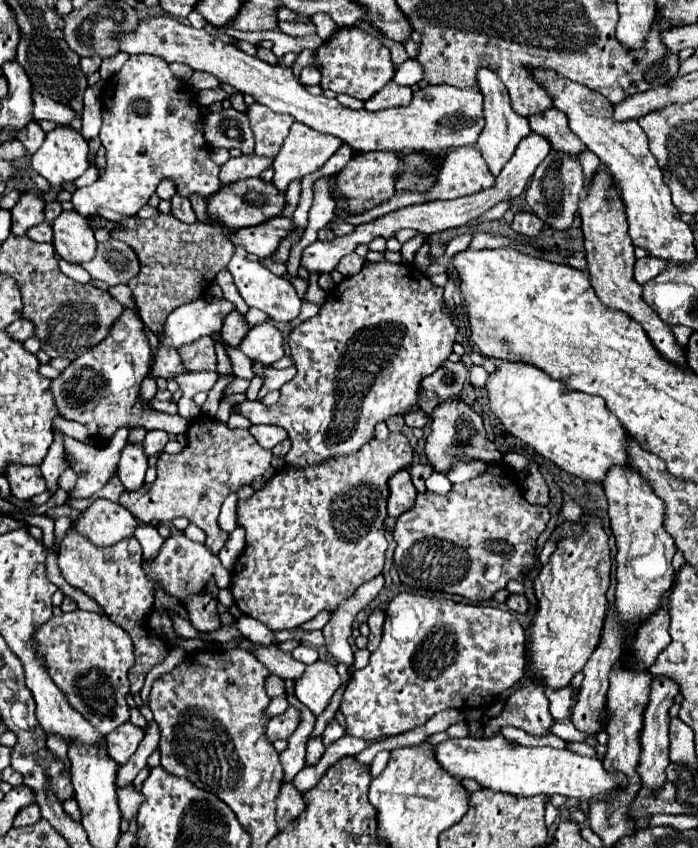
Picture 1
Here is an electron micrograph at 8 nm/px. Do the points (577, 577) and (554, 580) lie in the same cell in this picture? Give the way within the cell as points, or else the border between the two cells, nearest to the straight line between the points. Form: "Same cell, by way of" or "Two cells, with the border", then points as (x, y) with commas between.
Same cell, by way of (573, 588), (560, 593)

